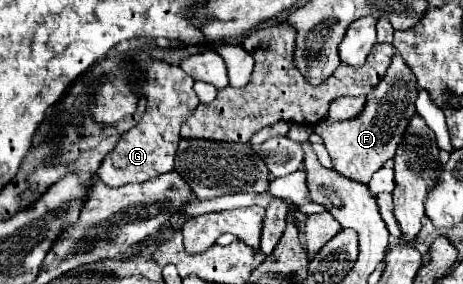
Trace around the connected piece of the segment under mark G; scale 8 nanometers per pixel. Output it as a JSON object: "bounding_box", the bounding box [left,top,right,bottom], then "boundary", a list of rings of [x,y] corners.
{"bounding_box":[98,60,198,188],"boundary":[[[146,60],[140,64],[140,68],[146,72],[144,82],[144,96],[148,98],[146,114],[134,128],[122,134],[118,146],[112,150],[110,156],[104,158],[102,166],[98,168],[98,178],[112,188],[134,182],[146,182],[164,172],[172,172],[182,122],[186,122],[198,106],[198,96],[192,90],[194,80],[186,76],[180,66],[172,66],[162,60]]]}

